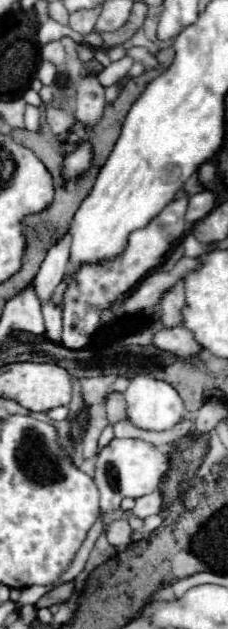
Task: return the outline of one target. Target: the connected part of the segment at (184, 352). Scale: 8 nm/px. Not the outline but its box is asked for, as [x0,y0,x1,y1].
[154,327,204,359]

